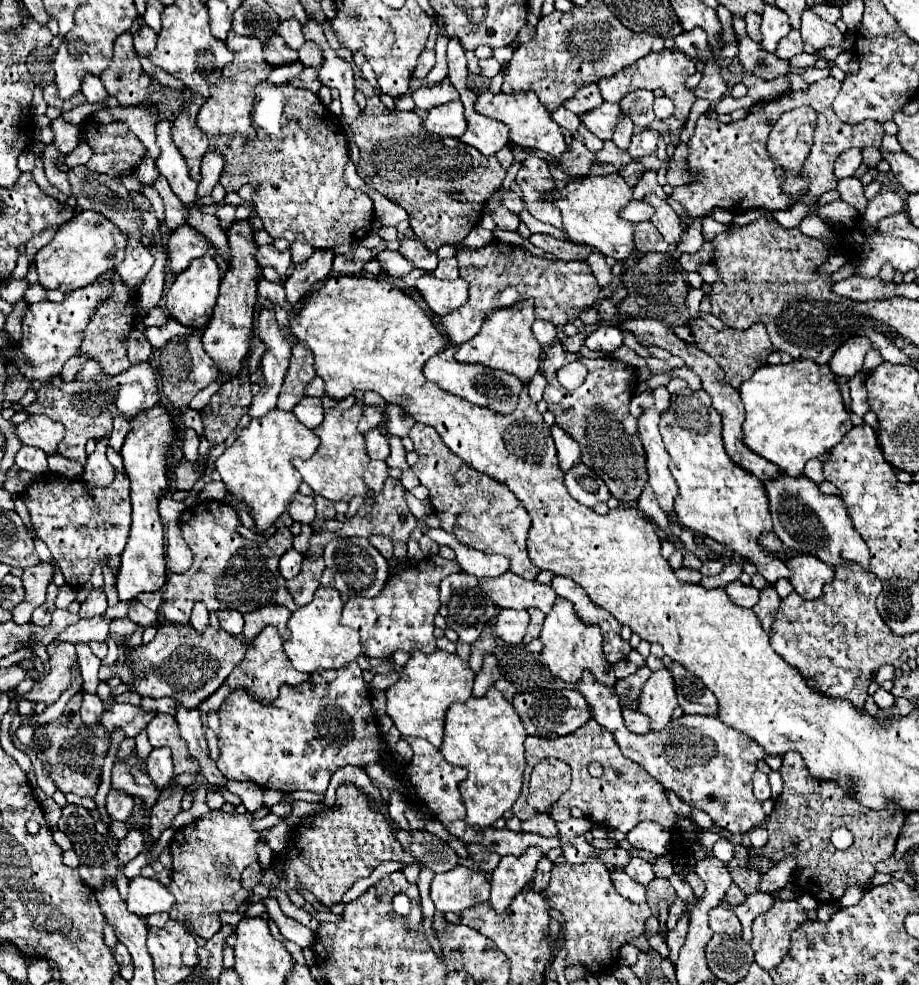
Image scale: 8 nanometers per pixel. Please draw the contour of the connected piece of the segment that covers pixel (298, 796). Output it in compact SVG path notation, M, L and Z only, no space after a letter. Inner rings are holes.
M295 791L291 794L284 794L283 799L291 798L292 801L303 800L307 802L321 802L324 798L324 794L317 794L307 791Z

